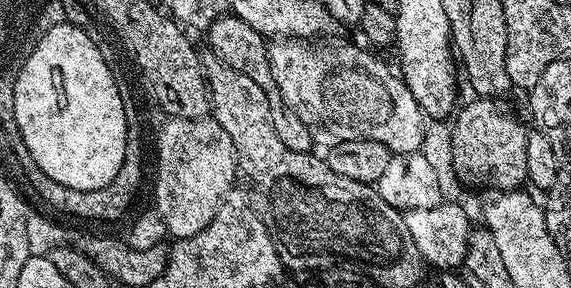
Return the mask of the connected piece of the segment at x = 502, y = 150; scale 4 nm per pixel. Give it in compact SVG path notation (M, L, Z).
M474 99L458 110L451 129L451 165L463 181L488 185L500 194L514 193L527 181L525 167L526 130L505 117L491 99Z

